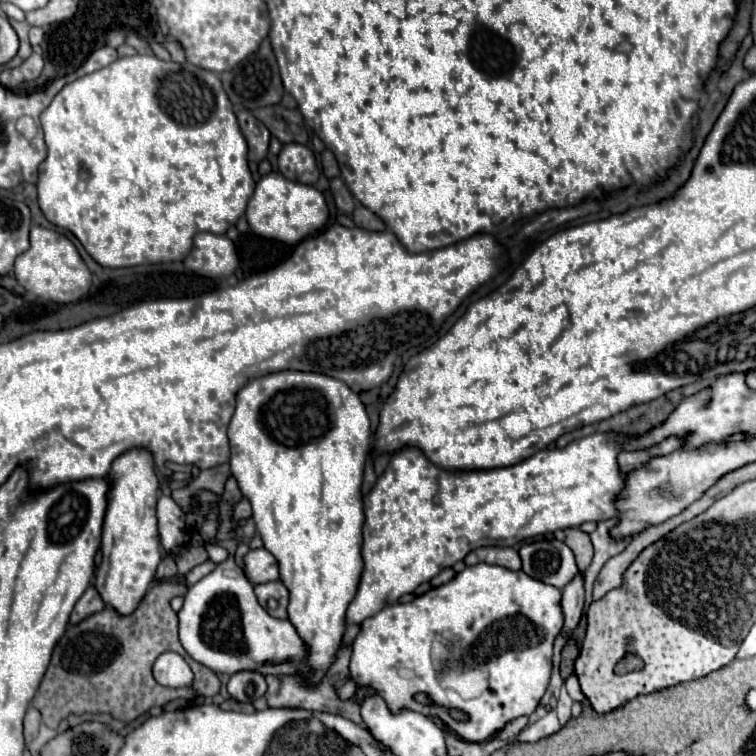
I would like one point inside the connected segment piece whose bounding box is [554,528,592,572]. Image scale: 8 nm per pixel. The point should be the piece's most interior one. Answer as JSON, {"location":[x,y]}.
{"location":[579,541]}

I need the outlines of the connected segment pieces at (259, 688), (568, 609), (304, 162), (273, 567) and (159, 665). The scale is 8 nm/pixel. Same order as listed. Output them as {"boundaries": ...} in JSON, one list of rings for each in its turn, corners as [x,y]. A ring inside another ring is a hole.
{"boundaries":[[[[236,672],[230,676],[228,692],[238,702],[252,702],[254,698],[264,696],[266,692],[266,678],[260,672]]],[[[578,572],[562,588],[562,608],[564,608],[564,628],[562,628],[562,632],[564,634],[578,626],[582,606],[584,606],[584,578],[582,578],[582,572]]],[[[284,144],[278,154],[278,170],[288,180],[296,180],[302,184],[316,182],[316,158],[304,144]]],[[[264,548],[250,550],[244,556],[244,572],[246,572],[250,584],[254,584],[254,586],[278,580],[278,576],[280,576],[276,558]]],[[[164,652],[154,662],[154,678],[162,686],[186,688],[186,686],[192,686],[194,674],[180,654]]]]}

